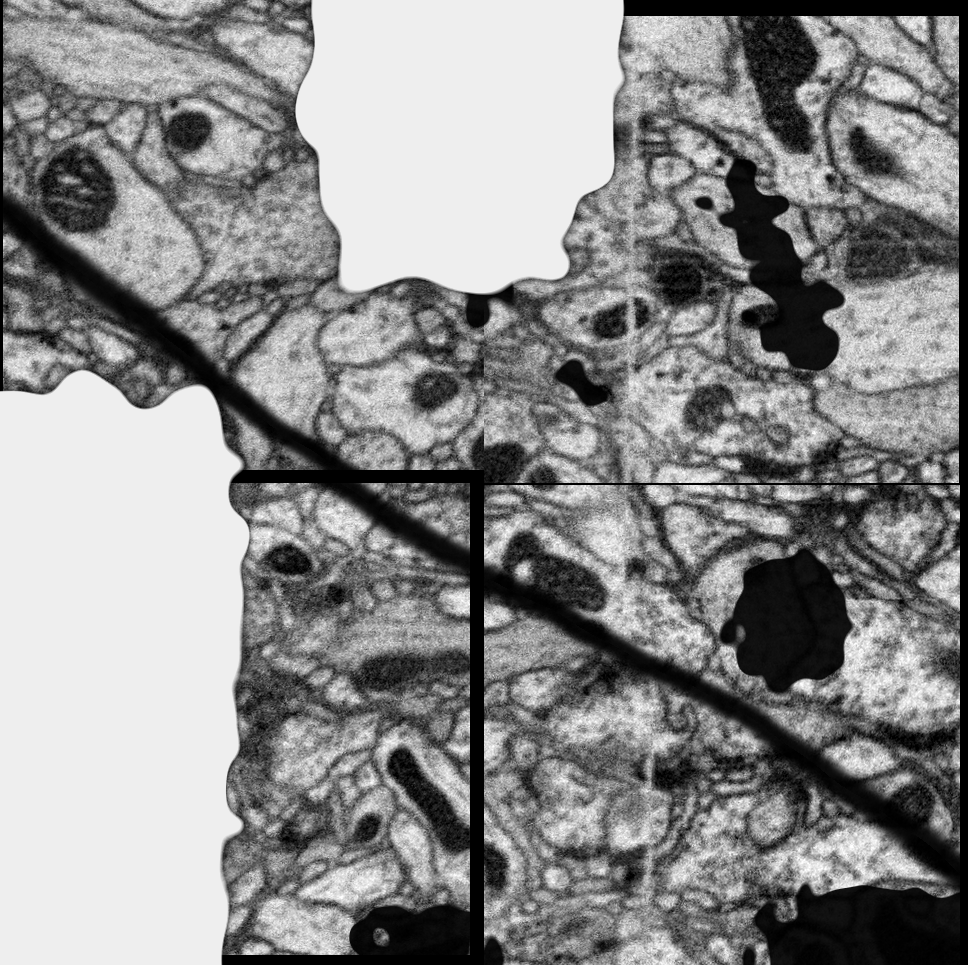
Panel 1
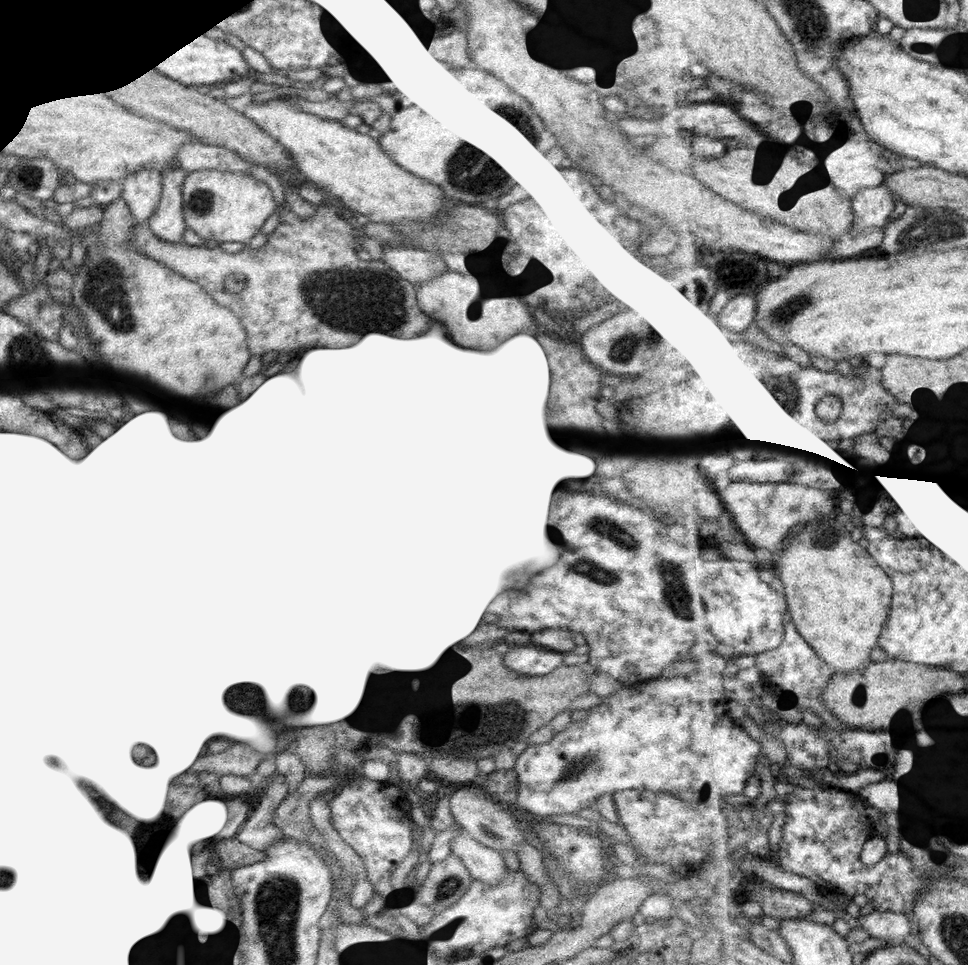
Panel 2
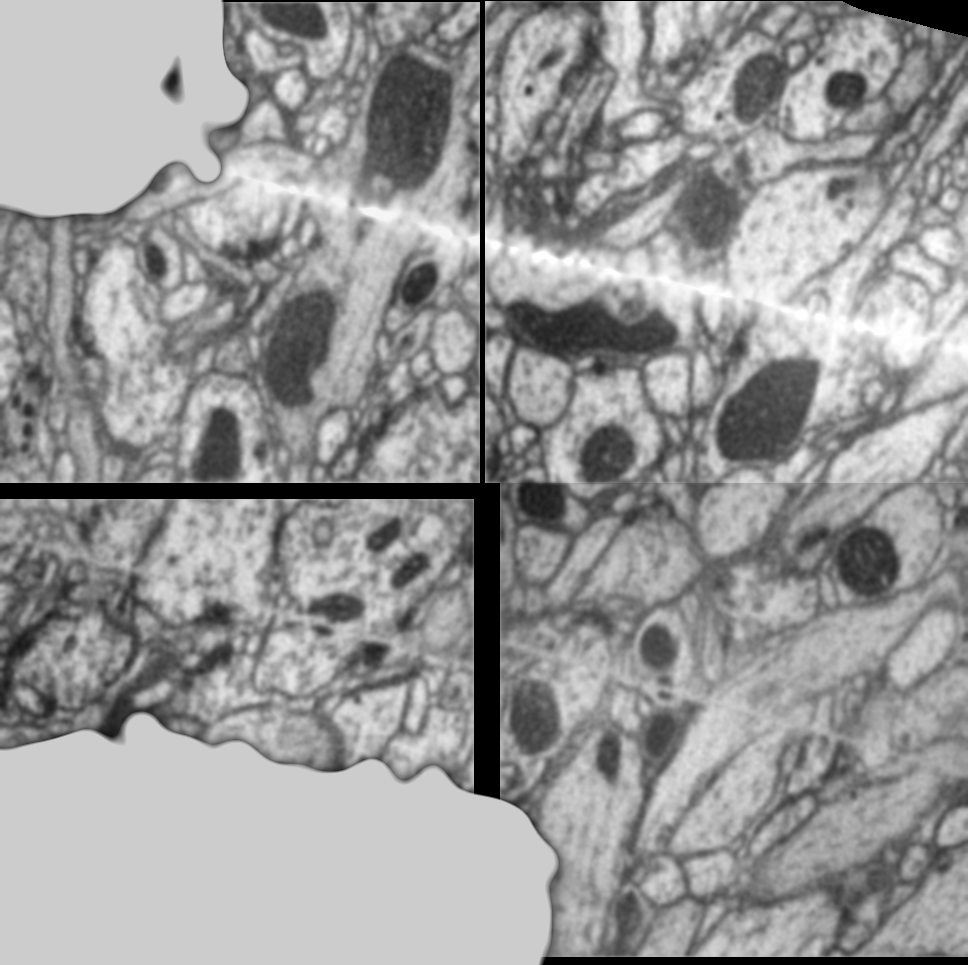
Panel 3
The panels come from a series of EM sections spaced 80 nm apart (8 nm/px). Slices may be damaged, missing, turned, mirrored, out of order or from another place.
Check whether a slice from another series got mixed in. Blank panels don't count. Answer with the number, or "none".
none

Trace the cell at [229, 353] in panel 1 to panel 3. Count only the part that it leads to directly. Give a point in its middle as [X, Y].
[710, 308]

